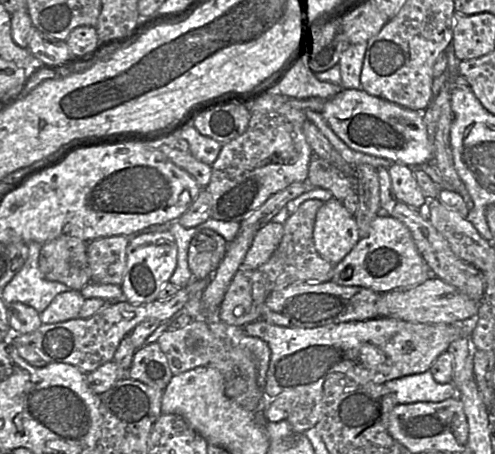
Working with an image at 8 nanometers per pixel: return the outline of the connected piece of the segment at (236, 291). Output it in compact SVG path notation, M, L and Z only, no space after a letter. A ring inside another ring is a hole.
M320 200L302 203L283 224L283 237L270 259L257 269L240 268L236 272L218 310L220 321L244 327L261 318L265 300L272 292L296 283L331 281L334 266L317 252L313 241L315 217L323 204Z

